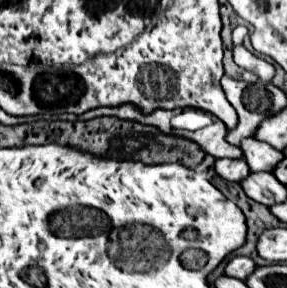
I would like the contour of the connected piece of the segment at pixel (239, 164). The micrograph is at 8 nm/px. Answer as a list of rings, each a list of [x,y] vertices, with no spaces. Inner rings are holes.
[[[221,158],[215,162],[215,170],[221,178],[229,180],[229,182],[239,182],[243,180],[245,172],[249,170],[249,166],[245,164],[245,160],[229,160],[229,158]]]

